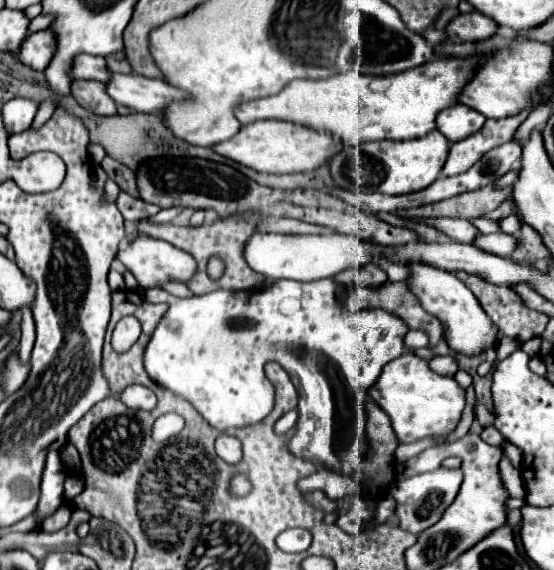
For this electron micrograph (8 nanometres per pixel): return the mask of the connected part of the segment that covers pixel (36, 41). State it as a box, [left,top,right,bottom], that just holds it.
[16,29,56,71]

